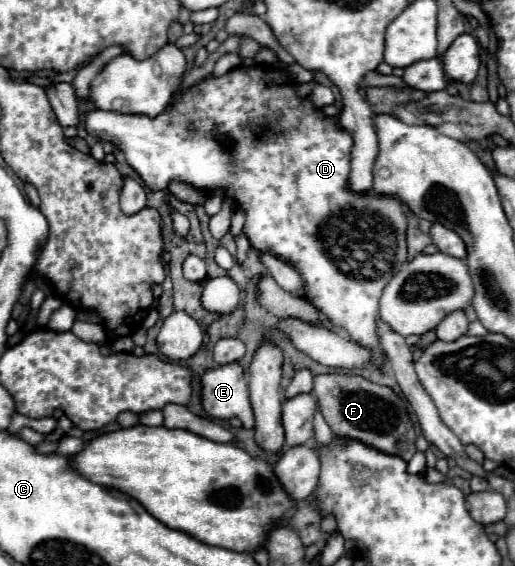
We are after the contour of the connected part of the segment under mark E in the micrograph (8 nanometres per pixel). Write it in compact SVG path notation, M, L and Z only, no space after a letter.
M232 362L206 370L202 376L202 408L210 418L240 418L246 430L254 428L254 414L248 400L248 384L240 364Z

